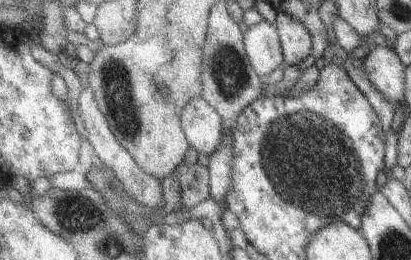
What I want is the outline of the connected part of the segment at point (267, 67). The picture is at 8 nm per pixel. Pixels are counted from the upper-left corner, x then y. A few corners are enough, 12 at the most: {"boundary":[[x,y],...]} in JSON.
{"boundary":[[277,23],[245,33],[251,66],[264,79],[286,66]]}

